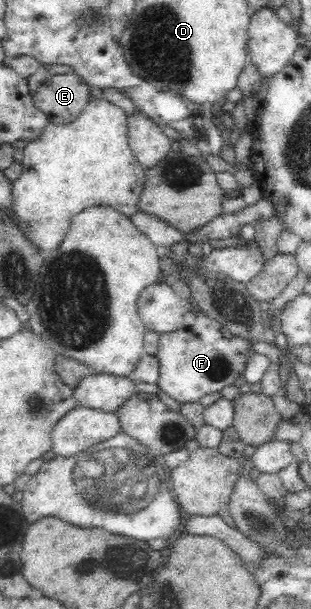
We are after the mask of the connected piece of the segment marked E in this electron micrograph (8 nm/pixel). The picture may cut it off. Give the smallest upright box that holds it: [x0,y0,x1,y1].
[33,73,91,124]

